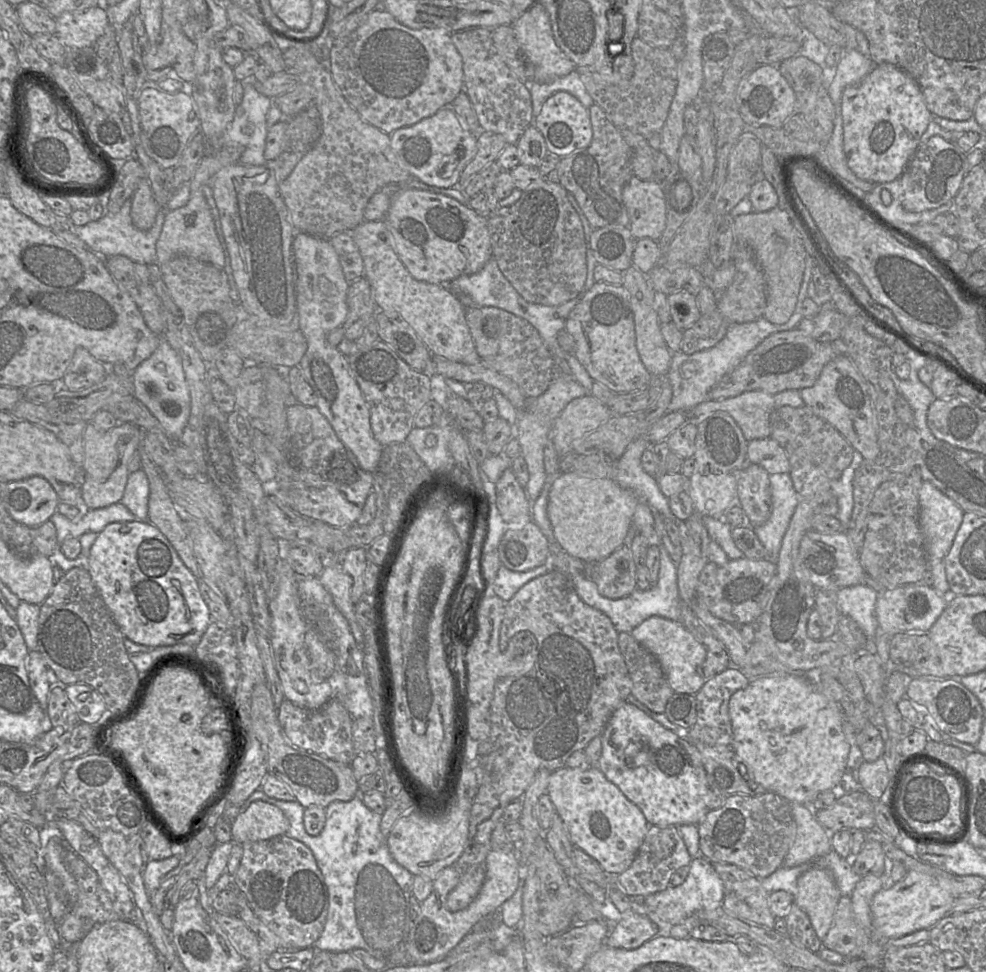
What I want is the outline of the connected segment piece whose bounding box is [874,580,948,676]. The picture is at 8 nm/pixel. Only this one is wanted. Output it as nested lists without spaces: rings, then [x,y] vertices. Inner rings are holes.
[[[921,580],[918,584],[906,584],[880,593],[876,602],[876,617],[880,629],[877,630],[874,643],[876,645],[875,654],[879,656],[882,664],[887,663],[883,665],[887,676],[893,670],[893,663],[889,658],[891,637],[898,633],[928,633],[947,605],[945,596],[933,587],[923,585]]]

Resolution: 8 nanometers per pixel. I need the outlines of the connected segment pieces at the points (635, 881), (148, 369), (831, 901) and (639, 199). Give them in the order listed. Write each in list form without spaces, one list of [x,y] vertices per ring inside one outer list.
[[[650,825],[644,841],[631,866],[616,876],[621,889],[632,898],[646,896],[666,890],[671,876],[680,868],[688,867],[693,857],[679,834],[677,827],[657,827]]]
[[[163,339],[153,354],[133,371],[133,395],[157,419],[166,436],[178,443],[190,417],[191,398],[180,358]]]
[[[811,868],[798,878],[794,904],[808,915],[821,940],[832,925],[841,895],[833,873],[828,869]]]
[[[633,176],[625,185],[622,198],[634,238],[659,241],[666,226],[666,196],[661,183]]]

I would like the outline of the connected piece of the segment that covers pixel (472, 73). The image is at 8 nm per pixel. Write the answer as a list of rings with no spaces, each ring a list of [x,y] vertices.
[[[513,25],[475,27],[451,33],[463,59],[464,92],[469,96],[478,122],[485,132],[502,135],[508,144],[516,144],[523,132],[533,125],[532,98],[527,87],[529,66],[521,52]]]

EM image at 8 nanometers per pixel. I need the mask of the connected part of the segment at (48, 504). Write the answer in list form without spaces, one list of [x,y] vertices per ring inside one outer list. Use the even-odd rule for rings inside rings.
[[[39,476],[7,483],[5,508],[18,523],[38,527],[56,513],[60,500],[53,487]]]

